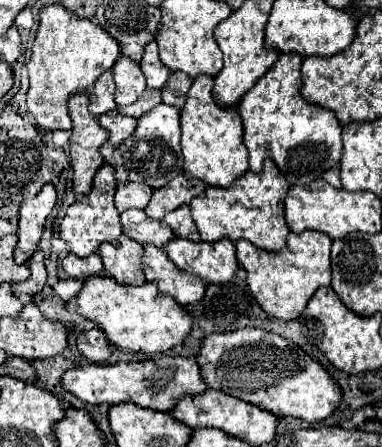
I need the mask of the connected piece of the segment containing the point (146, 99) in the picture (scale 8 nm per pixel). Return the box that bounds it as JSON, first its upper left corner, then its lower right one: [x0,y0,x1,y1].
[119,89,161,117]

